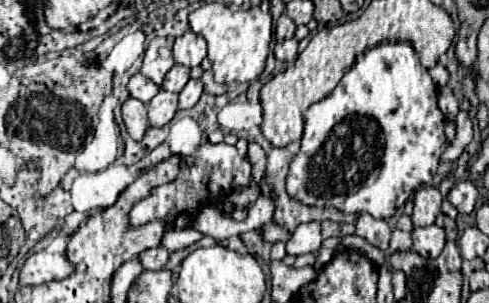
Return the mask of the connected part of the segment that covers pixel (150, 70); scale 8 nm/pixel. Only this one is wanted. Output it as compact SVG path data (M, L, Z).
M153 38L145 50L141 74L147 76L149 80L153 80L157 86L161 86L165 74L173 66L175 66L175 62L173 62L173 54L171 54L171 46L169 46L167 38Z

